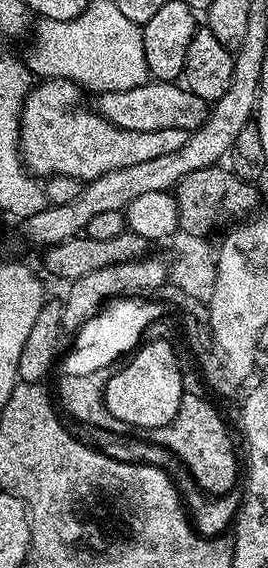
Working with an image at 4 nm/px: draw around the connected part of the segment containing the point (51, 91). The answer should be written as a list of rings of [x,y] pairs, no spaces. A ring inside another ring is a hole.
[[[51,77],[39,80],[27,95],[19,119],[18,147],[22,151],[23,165],[35,178],[70,176],[85,183],[110,171],[132,167],[132,163],[148,163],[148,159],[172,155],[172,151],[184,147],[188,136],[184,129],[133,133],[116,127],[97,111],[78,113],[82,94],[76,82]]]

